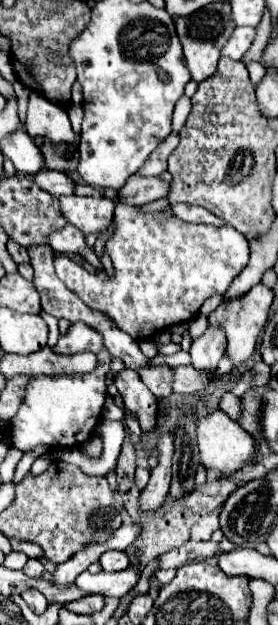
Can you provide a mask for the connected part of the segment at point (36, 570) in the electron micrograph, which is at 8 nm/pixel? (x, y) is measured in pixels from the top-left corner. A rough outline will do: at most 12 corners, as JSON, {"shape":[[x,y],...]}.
{"shape":[[30,558],[24,566],[24,574],[40,578],[44,572],[40,560]]}

